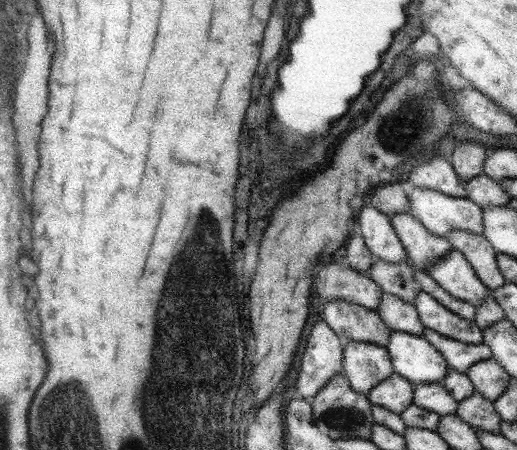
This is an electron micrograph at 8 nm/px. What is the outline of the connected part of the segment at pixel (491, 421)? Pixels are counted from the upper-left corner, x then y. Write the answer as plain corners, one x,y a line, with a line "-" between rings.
475,391
463,401
458,401
455,414
461,421
468,423
474,429
500,433
501,419
494,410
492,401
485,399

